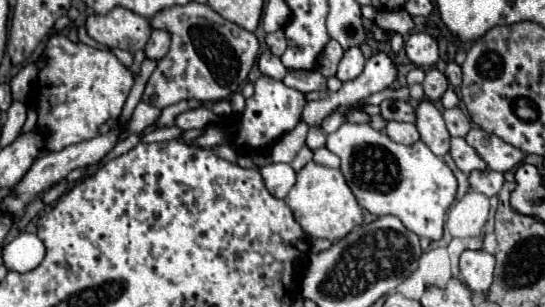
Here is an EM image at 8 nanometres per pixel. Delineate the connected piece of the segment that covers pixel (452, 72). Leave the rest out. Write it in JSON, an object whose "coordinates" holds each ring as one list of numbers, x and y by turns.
{"coordinates":[[450,61,446,65,446,77,448,77,448,81,452,85,460,85,460,81,462,81,462,69,460,69,460,65,454,63,454,61]]}

